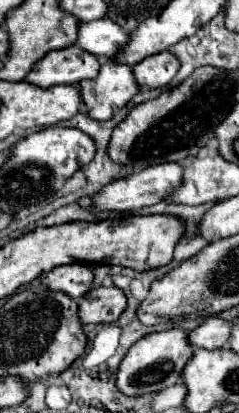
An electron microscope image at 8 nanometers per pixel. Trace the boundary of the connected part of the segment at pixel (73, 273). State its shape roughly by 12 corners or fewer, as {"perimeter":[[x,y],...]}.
{"perimeter":[[66,264],[42,274],[44,286],[76,302],[92,288],[92,264]]}

